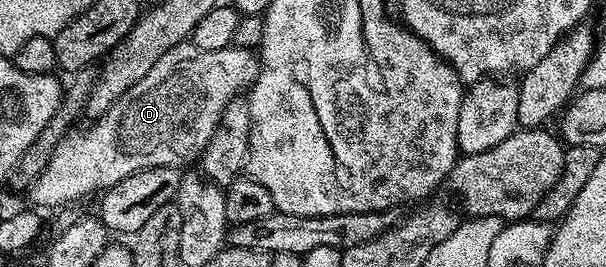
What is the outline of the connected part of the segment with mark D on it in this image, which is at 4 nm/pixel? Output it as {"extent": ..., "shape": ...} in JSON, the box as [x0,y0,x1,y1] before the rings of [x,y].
{"extent":[28,40,260,208],"shape":[[[187,40],[180,43],[176,48],[164,52],[164,56],[160,56],[160,60],[156,60],[156,64],[152,64],[148,76],[144,76],[144,80],[140,80],[140,84],[132,84],[132,88],[128,88],[128,92],[124,92],[124,96],[120,96],[120,100],[116,100],[116,104],[112,108],[108,108],[106,114],[102,114],[89,123],[90,127],[87,130],[71,128],[66,131],[66,135],[60,140],[60,144],[56,144],[56,152],[52,152],[52,160],[48,160],[44,172],[40,172],[40,176],[36,176],[36,180],[29,188],[28,197],[35,202],[31,203],[38,208],[43,208],[42,206],[62,206],[58,208],[66,208],[69,202],[78,202],[81,198],[88,197],[89,194],[96,193],[95,195],[97,195],[99,191],[105,192],[109,190],[117,182],[124,180],[124,176],[132,176],[132,172],[140,172],[157,166],[189,167],[186,165],[193,158],[195,161],[208,144],[208,140],[212,140],[212,132],[216,132],[216,128],[220,124],[220,116],[224,116],[224,108],[228,108],[228,104],[232,99],[239,97],[243,91],[254,85],[254,81],[258,79],[259,65],[260,62],[255,51],[239,50],[235,45],[225,46],[216,52],[204,52],[204,48],[196,48],[193,42]]]}

